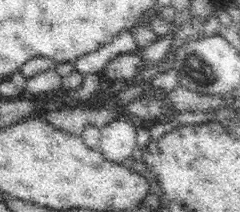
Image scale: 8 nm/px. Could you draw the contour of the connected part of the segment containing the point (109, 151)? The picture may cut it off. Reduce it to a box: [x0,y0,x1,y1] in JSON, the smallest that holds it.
[100,115,140,162]

